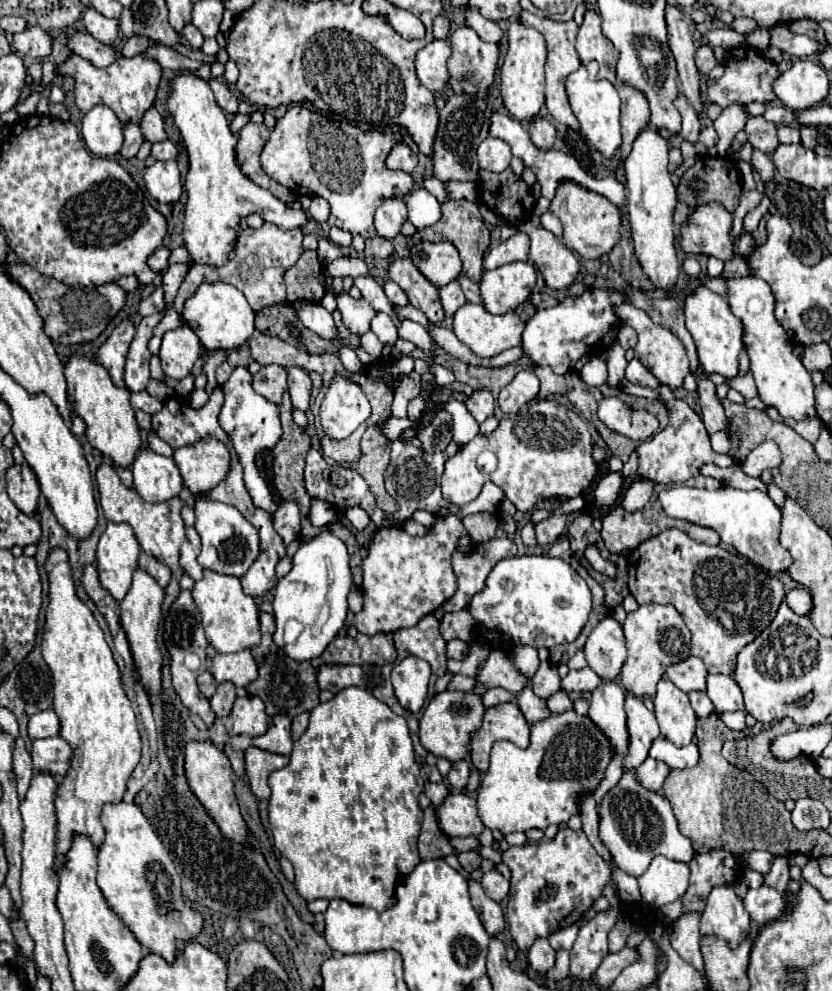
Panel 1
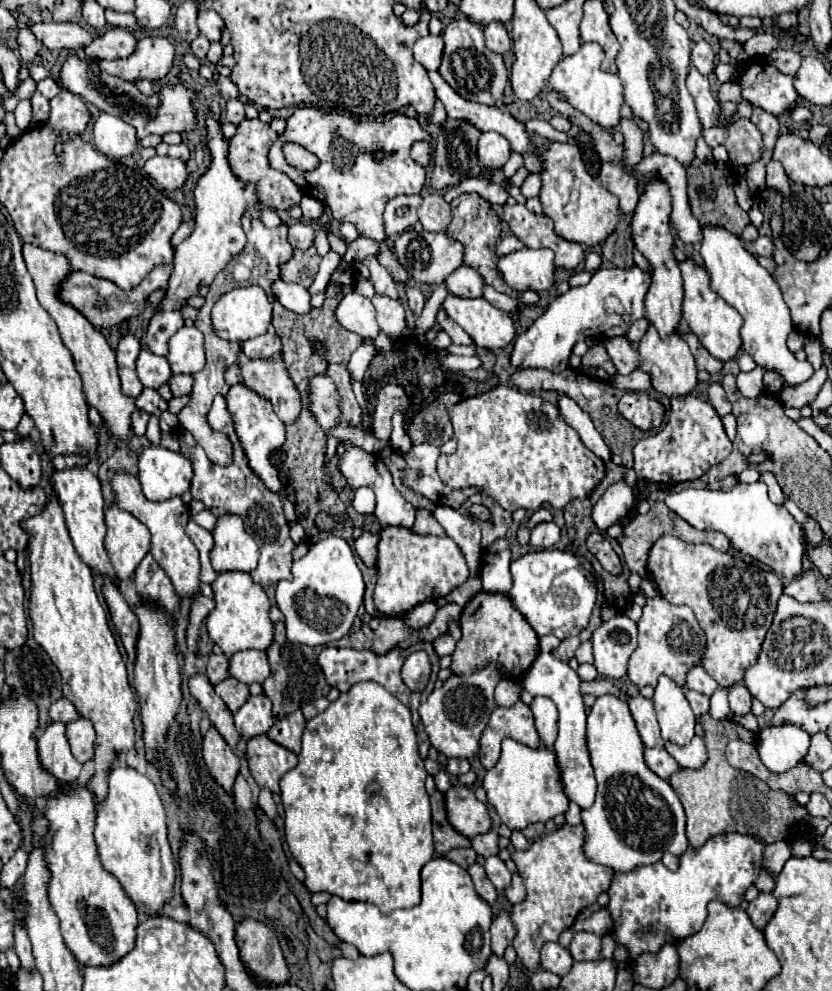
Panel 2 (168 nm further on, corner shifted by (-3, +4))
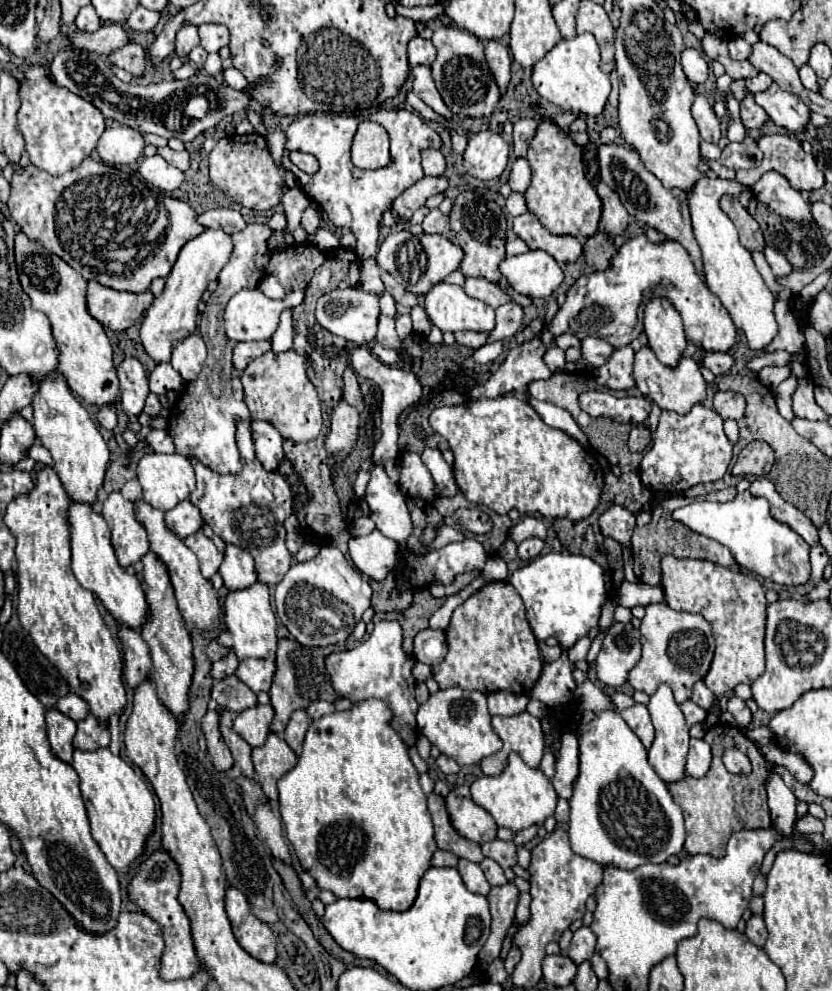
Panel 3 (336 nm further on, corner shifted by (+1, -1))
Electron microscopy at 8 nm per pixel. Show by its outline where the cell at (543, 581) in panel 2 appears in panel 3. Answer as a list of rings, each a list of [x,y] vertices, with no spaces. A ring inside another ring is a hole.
[[[546,553],[542,557],[536,557],[528,565],[516,569],[508,581],[520,593],[520,597],[524,601],[530,627],[532,627],[538,641],[544,641],[548,637],[556,637],[562,647],[572,647],[578,639],[586,637],[592,627],[598,625],[600,609],[606,601],[606,587],[604,587],[602,567],[598,563],[594,563],[590,557],[568,555],[568,553]]]

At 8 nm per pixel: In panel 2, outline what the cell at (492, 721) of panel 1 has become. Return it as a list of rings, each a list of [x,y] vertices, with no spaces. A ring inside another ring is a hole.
[[[518,702],[510,708],[494,708],[490,722],[480,740],[480,762],[490,770],[500,760],[500,744],[504,738],[526,744],[528,748],[538,748],[540,738],[534,728],[534,716],[530,706]]]

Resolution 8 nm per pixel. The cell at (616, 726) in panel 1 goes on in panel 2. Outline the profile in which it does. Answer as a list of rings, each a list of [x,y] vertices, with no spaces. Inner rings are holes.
[[[612,694],[596,698],[592,712],[588,714],[588,754],[594,768],[594,778],[598,784],[596,802],[592,808],[582,810],[584,824],[584,854],[596,864],[608,866],[616,872],[630,872],[642,864],[654,864],[662,860],[664,852],[672,852],[674,856],[682,856],[688,848],[686,838],[686,816],[684,808],[672,790],[672,786],[656,776],[644,762],[644,744],[636,730],[634,718],[628,710],[628,704],[618,700]]]

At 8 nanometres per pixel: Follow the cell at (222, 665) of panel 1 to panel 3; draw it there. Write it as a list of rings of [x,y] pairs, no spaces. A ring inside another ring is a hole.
[[[242,659],[236,677],[246,683],[254,693],[258,691],[268,691],[272,685],[276,665],[272,659]]]

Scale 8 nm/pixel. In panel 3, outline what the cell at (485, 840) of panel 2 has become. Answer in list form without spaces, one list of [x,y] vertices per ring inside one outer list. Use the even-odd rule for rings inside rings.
[[[494,839],[494,841],[488,841],[488,843],[482,843],[482,853],[484,857],[490,857],[494,859],[500,867],[512,867],[516,865],[516,845],[512,841],[500,841],[500,839]]]

